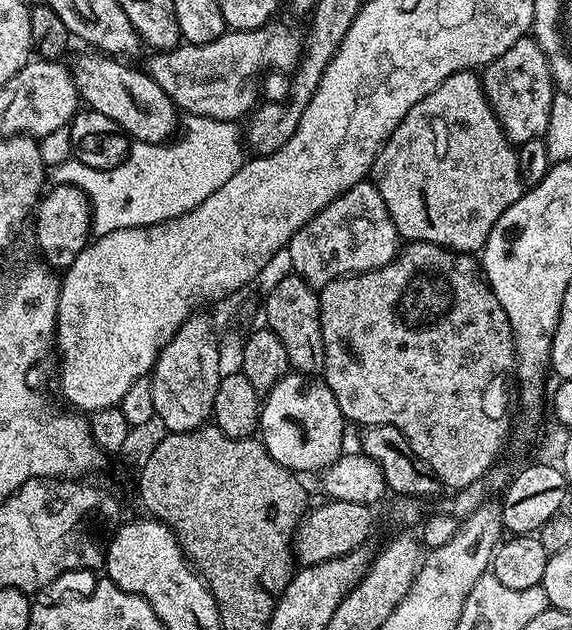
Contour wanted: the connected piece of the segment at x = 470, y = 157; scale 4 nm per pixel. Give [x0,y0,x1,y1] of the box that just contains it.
[371,70,523,254]

